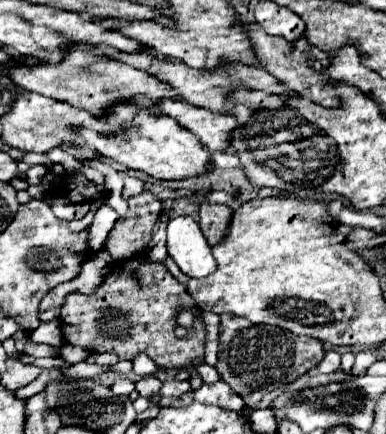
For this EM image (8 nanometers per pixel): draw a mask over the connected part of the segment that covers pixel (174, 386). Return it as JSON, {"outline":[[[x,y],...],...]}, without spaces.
{"outline":[[[166,380],[164,384],[162,384],[162,390],[160,390],[160,394],[162,396],[182,396],[184,392],[188,392],[188,390],[192,390],[192,386],[190,386],[190,382],[188,380],[184,380],[184,382],[178,382],[178,380]]]}

